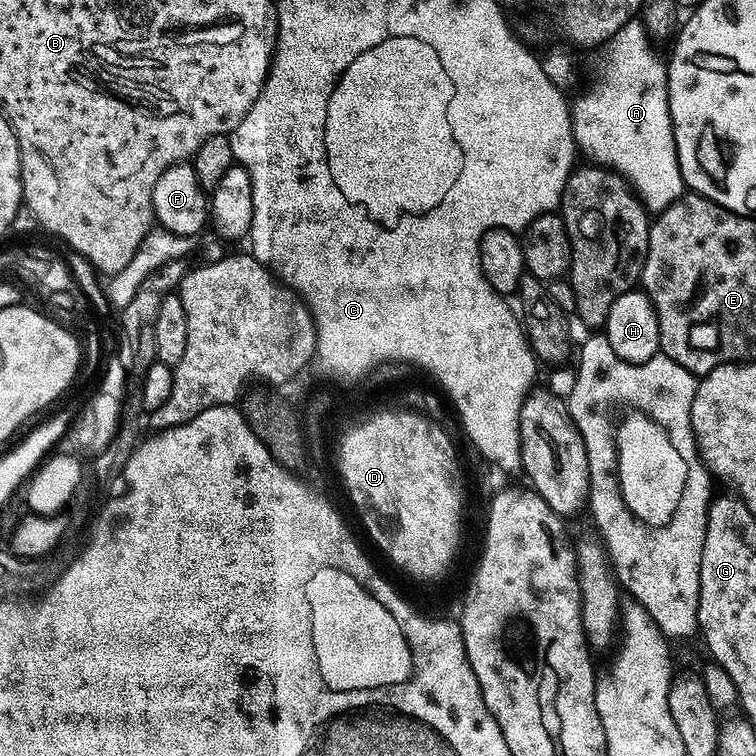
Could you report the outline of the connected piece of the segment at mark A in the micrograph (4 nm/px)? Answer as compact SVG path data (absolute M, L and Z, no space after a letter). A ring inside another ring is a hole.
M642 19L626 22L606 44L608 57L600 77L585 96L574 100L571 109L577 149L630 181L649 213L656 214L667 213L685 195L686 185L678 166L668 105L668 66L652 43Z

